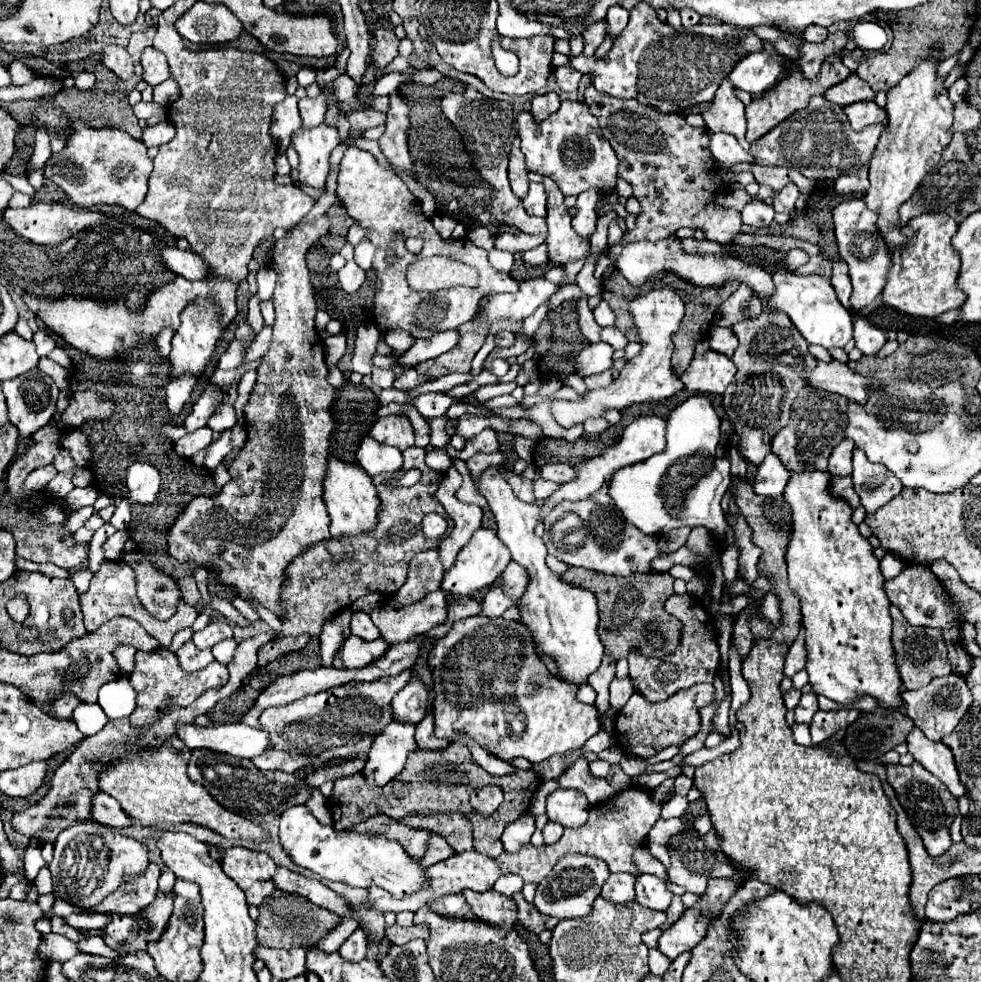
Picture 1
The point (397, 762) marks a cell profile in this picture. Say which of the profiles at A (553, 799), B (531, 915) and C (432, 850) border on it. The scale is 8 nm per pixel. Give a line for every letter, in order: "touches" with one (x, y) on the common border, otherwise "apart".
A: apart
B: apart
C: apart

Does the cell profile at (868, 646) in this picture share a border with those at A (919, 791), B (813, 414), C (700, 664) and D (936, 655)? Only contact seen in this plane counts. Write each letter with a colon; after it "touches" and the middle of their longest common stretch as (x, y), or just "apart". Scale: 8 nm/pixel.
A: apart
B: touches (809, 471)
C: apart
D: touches (893, 648)

